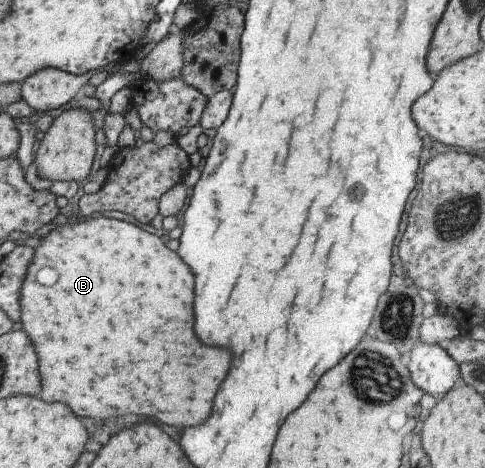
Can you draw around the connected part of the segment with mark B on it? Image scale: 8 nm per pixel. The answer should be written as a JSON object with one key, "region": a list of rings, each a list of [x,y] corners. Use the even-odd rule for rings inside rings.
{"region":[[[85,217],[79,221],[75,218],[67,220],[68,223],[59,225],[51,229],[45,237],[41,237],[39,245],[35,247],[33,253],[33,263],[27,265],[27,273],[23,277],[21,289],[19,289],[19,307],[21,307],[21,329],[29,337],[35,353],[37,353],[37,369],[39,369],[39,379],[41,379],[41,391],[39,399],[45,403],[63,403],[69,407],[69,411],[77,417],[93,417],[93,419],[105,419],[113,415],[139,415],[139,417],[151,417],[163,425],[175,423],[175,427],[189,427],[195,423],[205,421],[205,417],[211,411],[211,399],[213,393],[217,391],[217,385],[223,381],[227,367],[229,367],[229,353],[225,349],[213,349],[213,347],[203,347],[195,337],[193,337],[193,313],[191,313],[191,299],[193,299],[193,275],[191,271],[183,265],[183,261],[169,251],[161,239],[147,231],[143,231],[131,223],[106,219],[104,217]],[[47,267],[51,273],[55,273],[55,281],[51,285],[43,285],[37,279],[39,269]]]}

